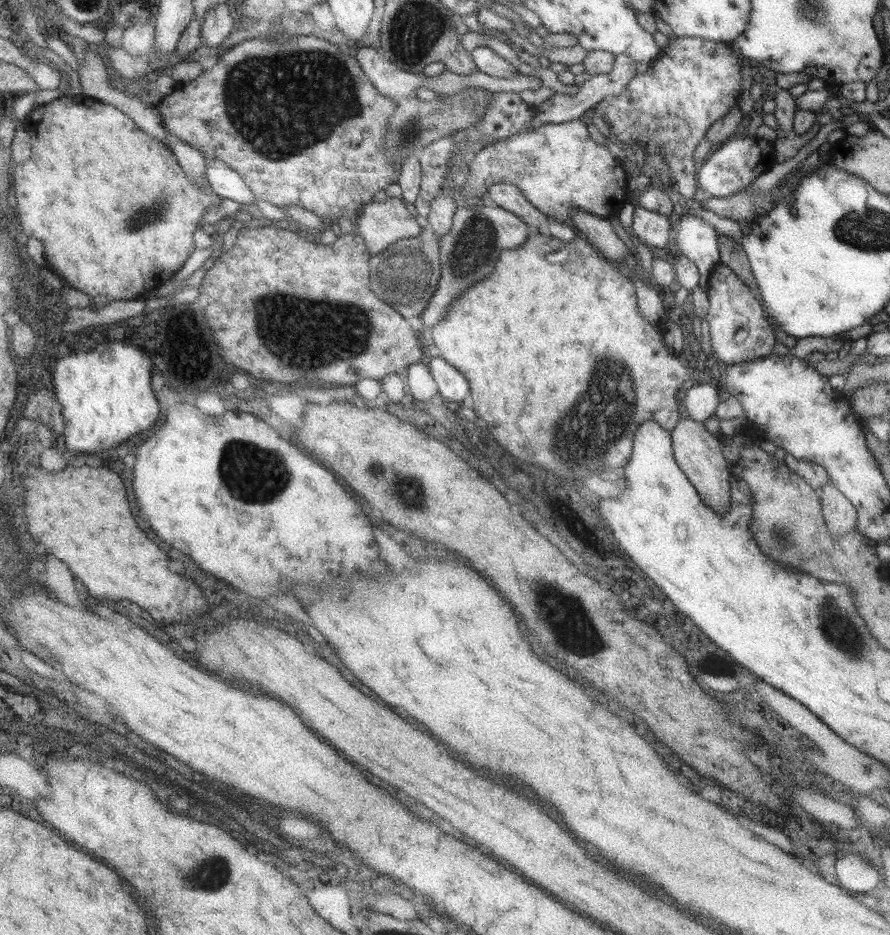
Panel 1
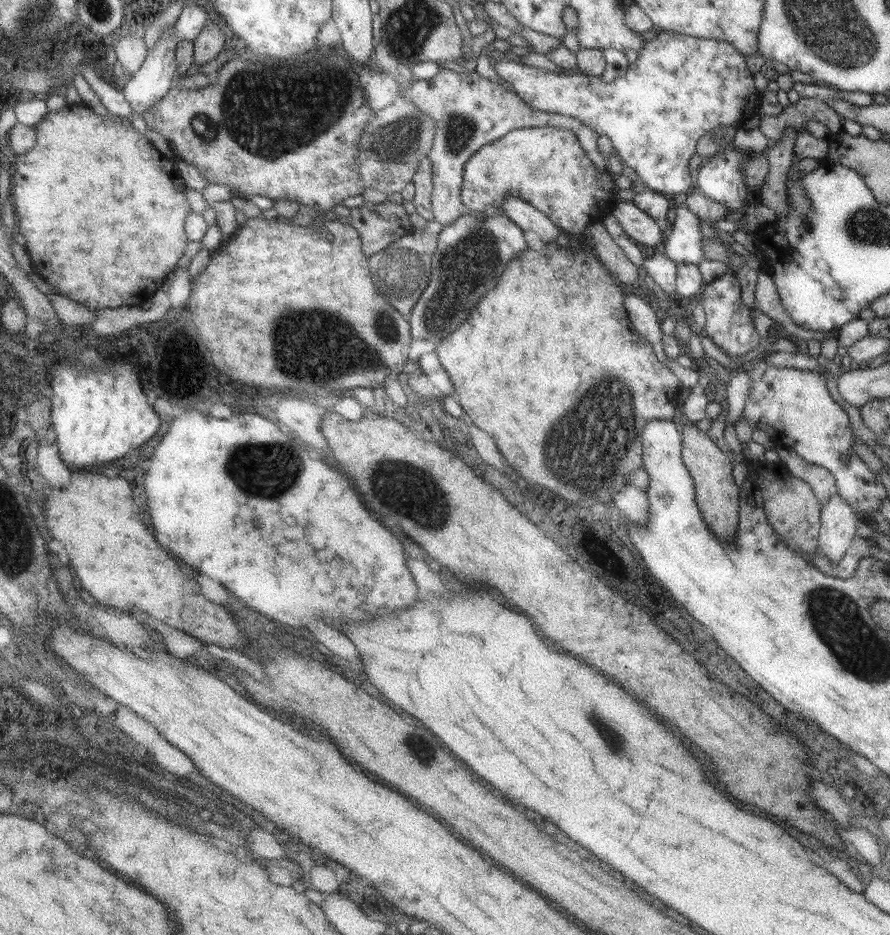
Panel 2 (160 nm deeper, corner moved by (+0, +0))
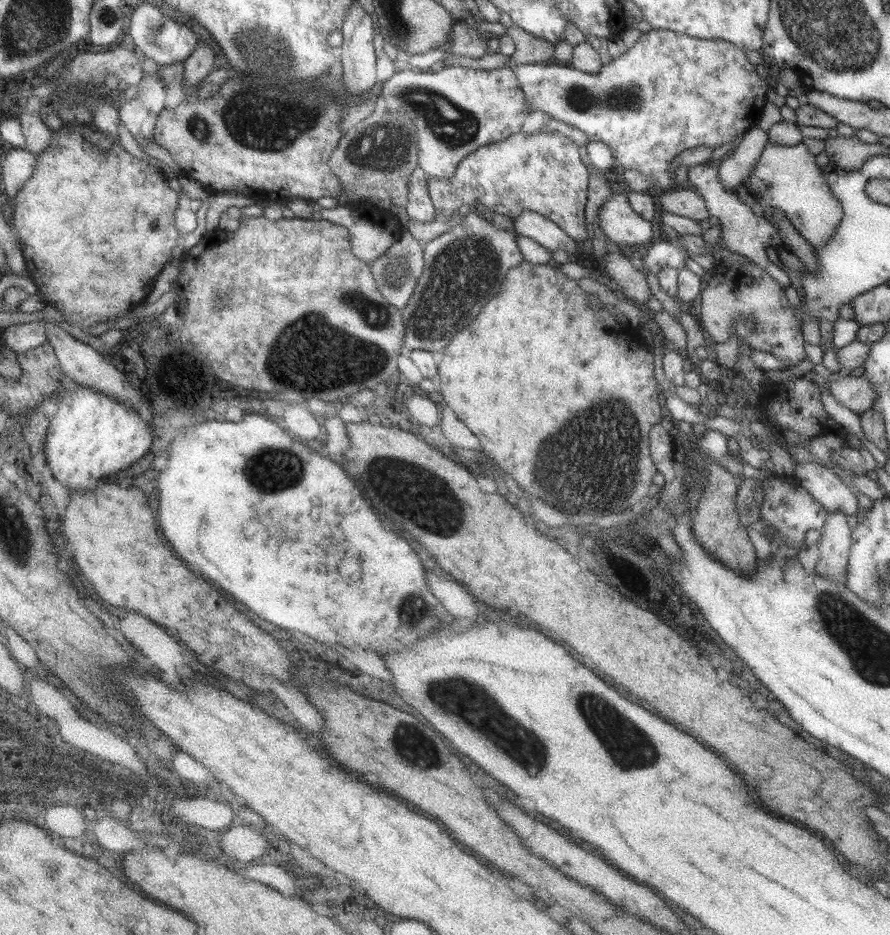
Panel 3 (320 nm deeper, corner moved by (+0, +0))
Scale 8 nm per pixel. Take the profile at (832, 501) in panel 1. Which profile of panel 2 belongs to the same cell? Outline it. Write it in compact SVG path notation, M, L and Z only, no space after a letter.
M838 494L820 507L818 554L836 564L849 548L859 520L854 510Z

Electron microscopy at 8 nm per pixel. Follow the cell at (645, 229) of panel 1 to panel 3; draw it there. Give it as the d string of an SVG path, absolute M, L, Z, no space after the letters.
M614 193L609 200L605 200L597 211L596 222L610 248L635 247L656 240L649 220L643 220L633 212L626 194Z

